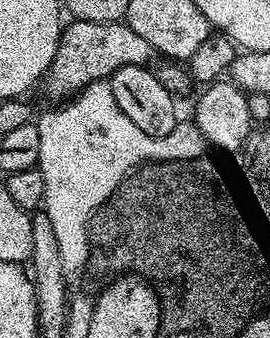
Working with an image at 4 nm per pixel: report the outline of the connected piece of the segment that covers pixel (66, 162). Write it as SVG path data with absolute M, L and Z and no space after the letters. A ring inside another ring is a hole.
M108 81L92 83L77 92L68 101L53 105L50 111L36 116L35 122L39 129L39 161L37 166L43 173L45 186L45 201L43 214L51 221L51 229L55 233L55 242L59 244L59 258L63 261L63 273L67 277L77 275L91 259L91 244L89 241L89 220L101 206L117 191L117 186L124 181L126 175L143 163L150 161L187 161L200 159L209 149L208 141L200 133L196 122L185 119L178 120L175 129L163 137L151 137L134 125L119 109L115 102L115 93L111 93Z

